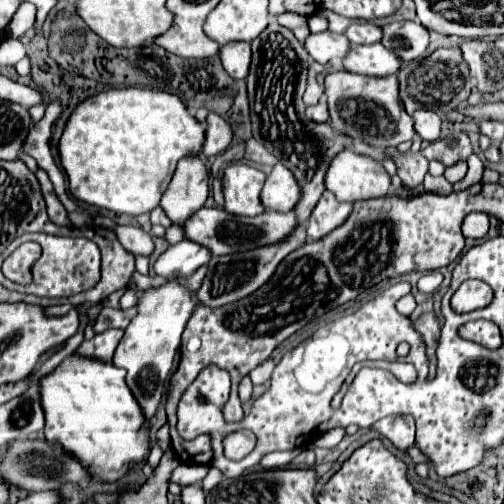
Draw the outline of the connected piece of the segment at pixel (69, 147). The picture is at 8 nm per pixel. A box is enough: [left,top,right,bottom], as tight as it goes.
[58,87,202,215]

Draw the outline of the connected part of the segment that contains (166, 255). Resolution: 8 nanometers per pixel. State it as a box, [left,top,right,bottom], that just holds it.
[154,239,210,277]

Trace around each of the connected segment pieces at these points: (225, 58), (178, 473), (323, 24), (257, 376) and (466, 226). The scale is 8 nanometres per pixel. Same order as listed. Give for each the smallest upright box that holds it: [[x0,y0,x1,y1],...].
[[220,43,250,79],[169,464,209,489],[308,13,328,33],[250,359,274,385],[462,211,488,239]]

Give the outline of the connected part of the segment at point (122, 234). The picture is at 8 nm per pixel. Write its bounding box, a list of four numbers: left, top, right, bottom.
[116,225,154,255]

